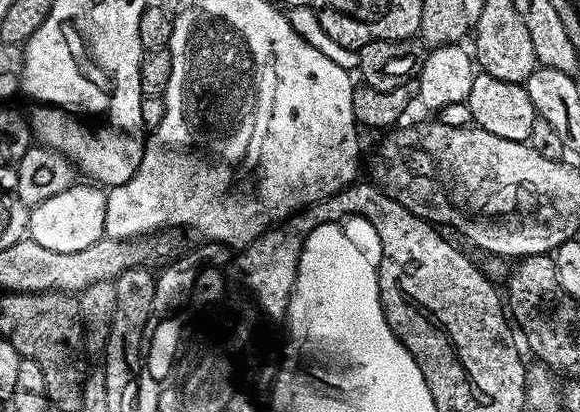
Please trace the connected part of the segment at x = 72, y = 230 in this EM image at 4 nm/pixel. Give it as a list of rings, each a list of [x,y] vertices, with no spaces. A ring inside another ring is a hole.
[[[72,184],[65,191],[61,191],[61,195],[53,195],[53,199],[45,199],[45,203],[36,205],[30,210],[27,231],[32,240],[55,252],[81,252],[105,237],[107,193],[94,184],[83,184],[87,185]]]

